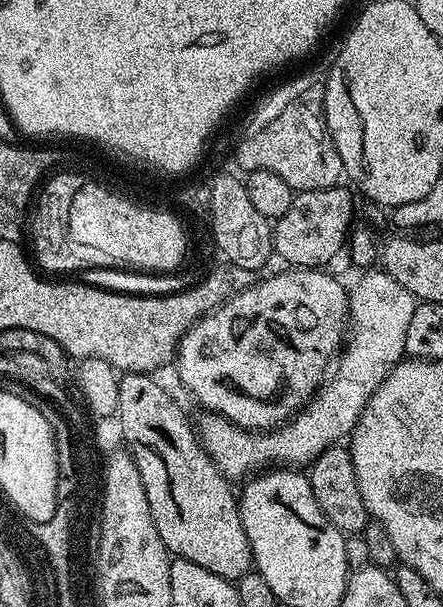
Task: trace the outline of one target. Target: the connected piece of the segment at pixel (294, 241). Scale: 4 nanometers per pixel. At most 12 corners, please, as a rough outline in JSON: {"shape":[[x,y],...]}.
{"shape":[[344,185],[295,192],[272,246],[292,267],[323,268],[350,239]]}

